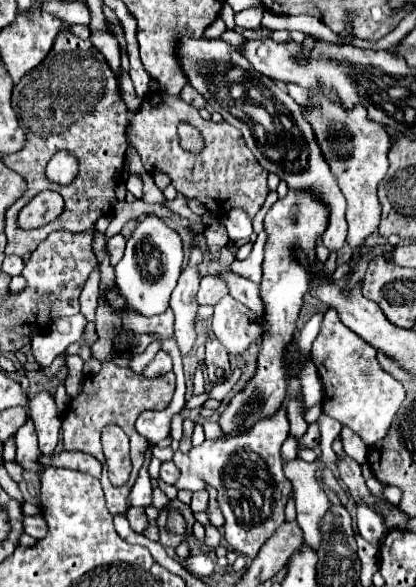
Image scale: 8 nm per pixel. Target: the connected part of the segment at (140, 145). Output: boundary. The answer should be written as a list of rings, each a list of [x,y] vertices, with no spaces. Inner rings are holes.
[[[162,91],[148,93],[144,97],[142,107],[128,125],[128,139],[150,175],[156,171],[168,173],[180,195],[202,201],[212,215],[220,215],[220,207],[224,213],[234,207],[242,207],[250,217],[254,217],[268,195],[268,171],[254,159],[236,127],[230,127],[226,121],[204,121],[194,107],[186,105],[182,99],[170,99],[168,95],[162,95]],[[182,121],[198,127],[204,135],[204,151],[200,155],[192,155],[180,147],[176,127]]]

